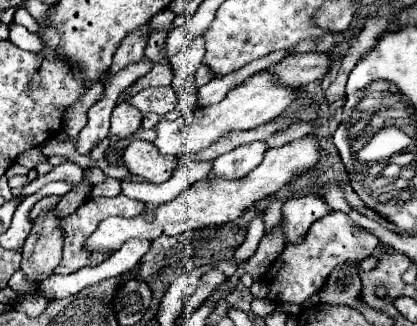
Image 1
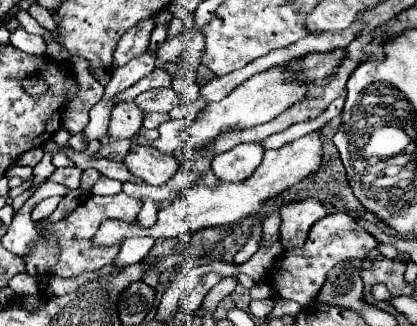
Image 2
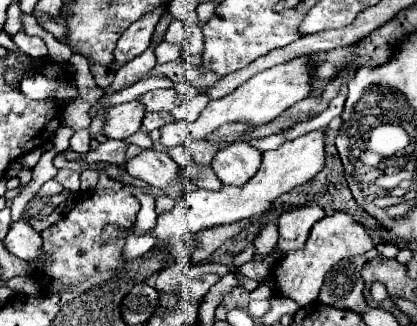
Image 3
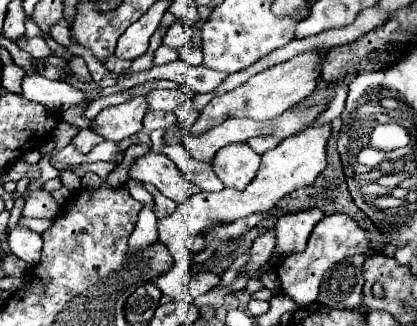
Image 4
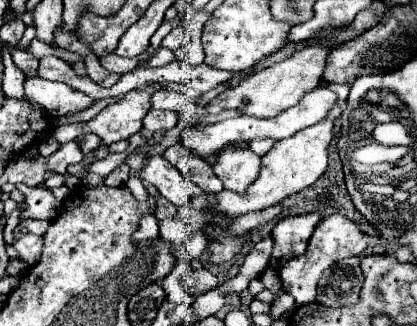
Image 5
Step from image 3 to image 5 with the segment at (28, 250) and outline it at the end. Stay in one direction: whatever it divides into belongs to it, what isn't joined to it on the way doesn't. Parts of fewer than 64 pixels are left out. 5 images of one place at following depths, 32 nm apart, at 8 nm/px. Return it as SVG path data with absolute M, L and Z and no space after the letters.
M16 232L12 240L12 248L18 252L20 258L24 258L30 266L34 266L40 260L42 236L36 236L30 232Z

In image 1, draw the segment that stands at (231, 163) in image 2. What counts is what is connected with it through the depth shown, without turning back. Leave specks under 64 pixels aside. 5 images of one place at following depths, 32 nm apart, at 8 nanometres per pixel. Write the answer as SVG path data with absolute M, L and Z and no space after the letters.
M250 142L250 144L238 146L232 152L218 156L212 162L212 172L220 178L236 180L252 172L262 162L264 152L266 152L266 142Z

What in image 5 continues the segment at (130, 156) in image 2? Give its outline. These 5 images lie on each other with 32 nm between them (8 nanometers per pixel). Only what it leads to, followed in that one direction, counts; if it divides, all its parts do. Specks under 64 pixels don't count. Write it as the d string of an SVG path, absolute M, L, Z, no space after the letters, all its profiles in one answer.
M154 154L148 156L138 172L140 180L156 186L160 190L160 194L174 202L176 206L180 204L188 204L188 200L192 200L192 196L198 196L202 190L192 184L190 180L186 180L180 170L176 166L172 166L164 156Z

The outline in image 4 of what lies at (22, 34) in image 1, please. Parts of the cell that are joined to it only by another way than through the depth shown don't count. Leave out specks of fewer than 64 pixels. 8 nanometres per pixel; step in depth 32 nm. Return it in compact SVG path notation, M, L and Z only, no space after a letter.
M21 36L16 41L16 44L18 44L22 50L30 53L32 57L38 60L52 54L52 51L46 44L45 40L40 36L35 36L29 39L25 39L24 36Z

